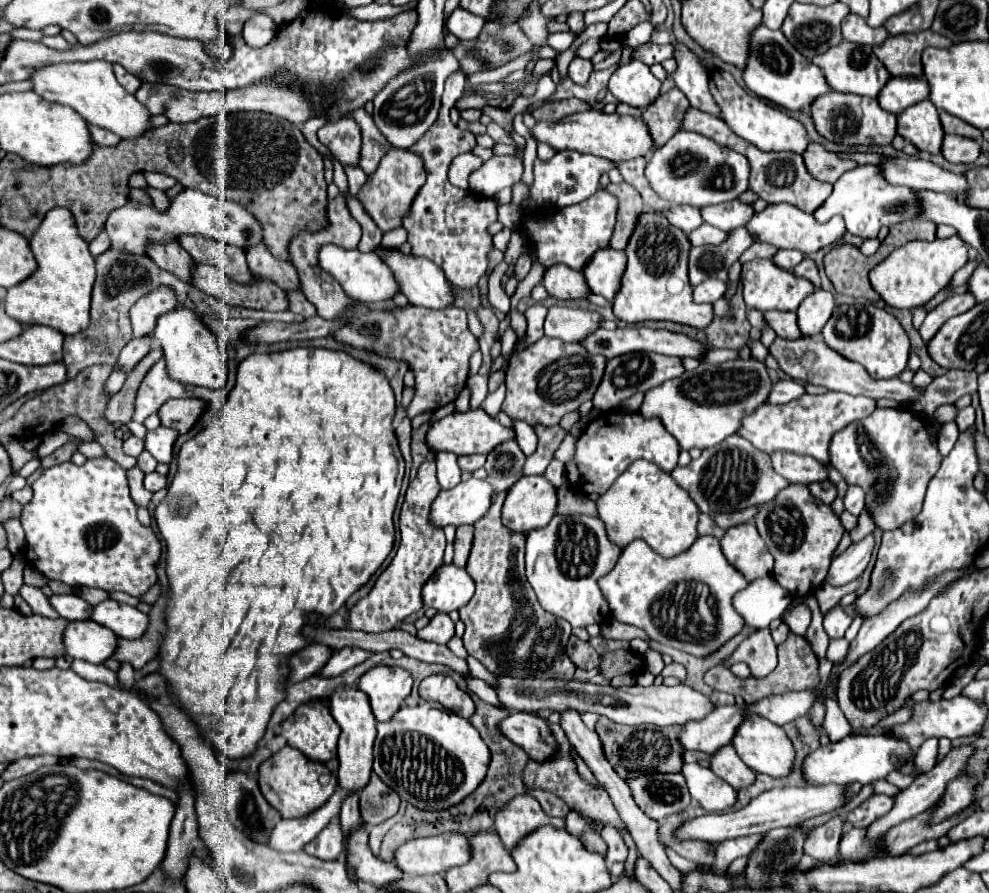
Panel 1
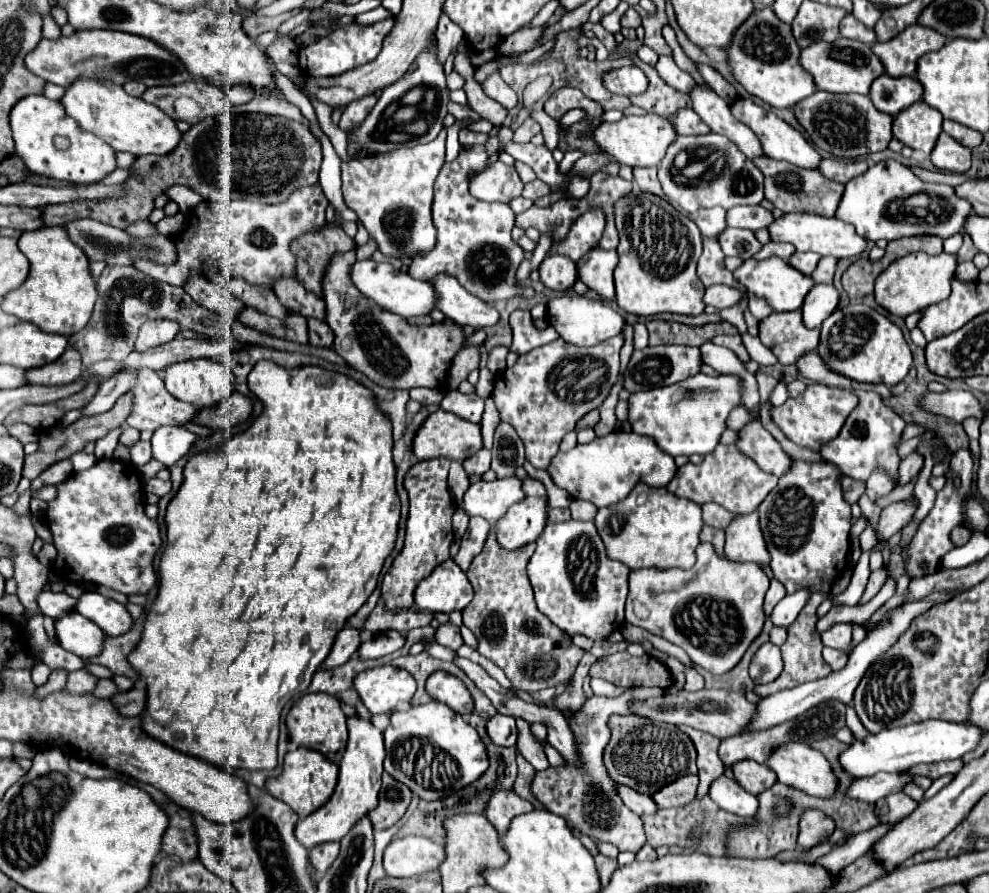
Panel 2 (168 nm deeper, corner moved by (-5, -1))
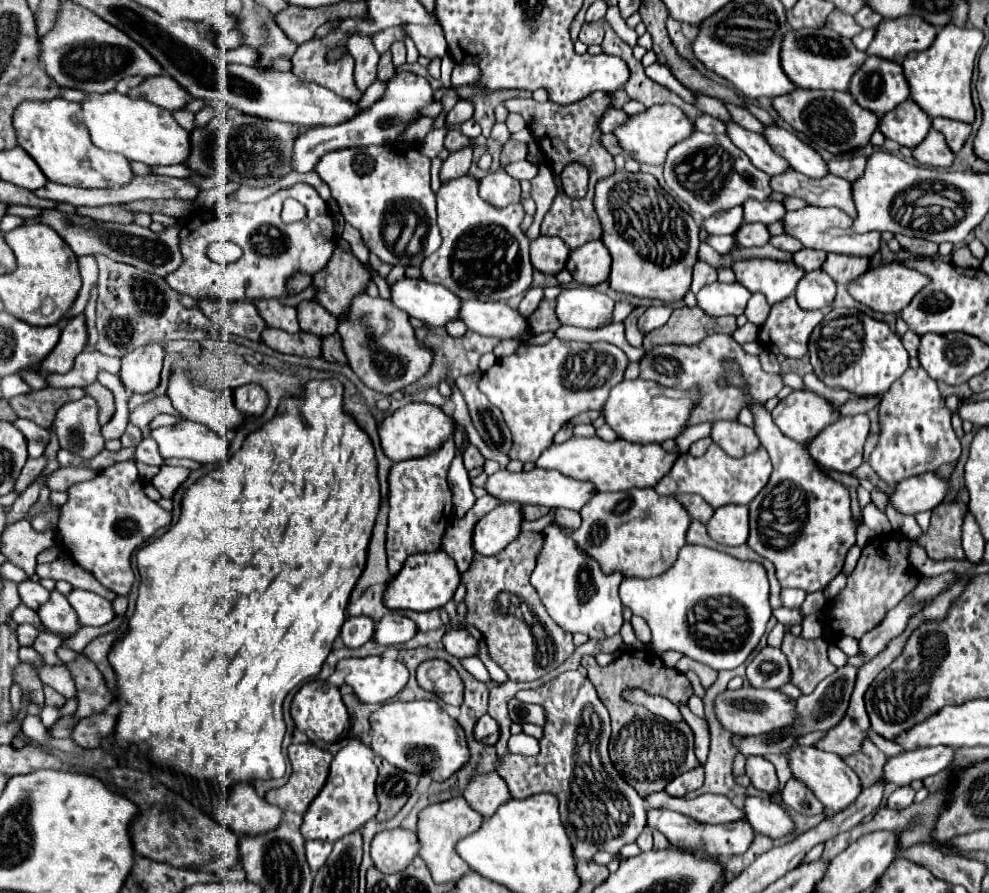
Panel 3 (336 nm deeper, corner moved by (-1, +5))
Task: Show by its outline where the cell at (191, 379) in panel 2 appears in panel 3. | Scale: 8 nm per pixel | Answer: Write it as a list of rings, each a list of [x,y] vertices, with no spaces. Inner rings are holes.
[[[173,376],[173,380],[169,382],[167,396],[171,398],[173,408],[177,412],[181,412],[181,416],[185,420],[199,422],[199,424],[211,428],[213,432],[217,432],[221,436],[225,436],[227,432],[235,432],[245,422],[245,414],[237,412],[233,396],[227,396],[225,392],[211,390],[211,388],[205,388],[205,386],[199,386],[199,384],[193,384],[193,380],[189,380],[187,376]]]

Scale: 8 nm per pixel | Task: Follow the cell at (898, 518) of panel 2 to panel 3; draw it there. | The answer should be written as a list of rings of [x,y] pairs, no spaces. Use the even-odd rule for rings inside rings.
[[[923,472],[897,484],[897,492],[891,496],[893,506],[901,514],[917,514],[939,506],[951,490],[951,482],[937,476],[937,472]]]

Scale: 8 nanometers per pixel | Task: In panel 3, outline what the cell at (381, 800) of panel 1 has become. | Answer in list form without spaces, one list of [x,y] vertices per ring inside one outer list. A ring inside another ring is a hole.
[[[375,756],[375,766],[379,768],[377,776],[377,800],[379,800],[379,812],[377,820],[385,822],[391,820],[409,800],[413,794],[419,776],[403,772],[399,768],[393,768],[385,758]]]

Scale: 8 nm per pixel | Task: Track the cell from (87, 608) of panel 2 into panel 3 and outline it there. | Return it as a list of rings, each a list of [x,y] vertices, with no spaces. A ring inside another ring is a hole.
[[[73,590],[69,596],[69,604],[77,614],[79,626],[105,626],[115,618],[111,602],[87,590]]]

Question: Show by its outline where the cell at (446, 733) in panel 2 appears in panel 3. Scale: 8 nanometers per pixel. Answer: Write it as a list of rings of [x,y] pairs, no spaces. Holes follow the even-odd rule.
[[[433,700],[387,702],[371,714],[369,722],[371,722],[371,736],[373,736],[373,742],[371,742],[373,752],[377,756],[383,756],[385,760],[389,760],[393,766],[405,768],[405,772],[431,774],[437,782],[441,782],[441,780],[447,780],[451,774],[455,774],[469,758],[469,750],[467,750],[467,742],[465,742],[465,736],[461,732],[461,726],[457,722],[451,724],[451,718],[447,716],[447,712],[441,710],[441,706]]]

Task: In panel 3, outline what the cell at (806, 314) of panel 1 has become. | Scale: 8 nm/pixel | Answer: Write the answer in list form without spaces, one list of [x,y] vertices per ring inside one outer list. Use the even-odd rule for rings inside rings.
[[[825,270],[807,272],[801,278],[795,296],[805,310],[825,310],[835,298],[835,282]]]

